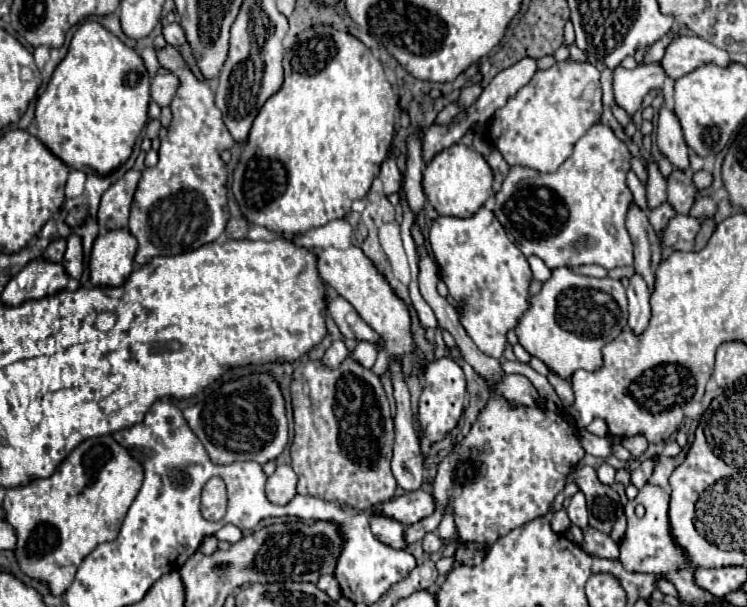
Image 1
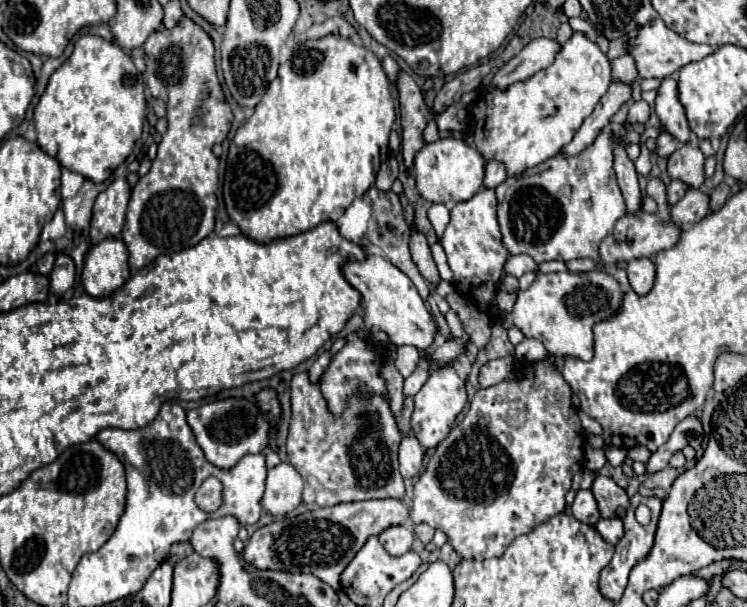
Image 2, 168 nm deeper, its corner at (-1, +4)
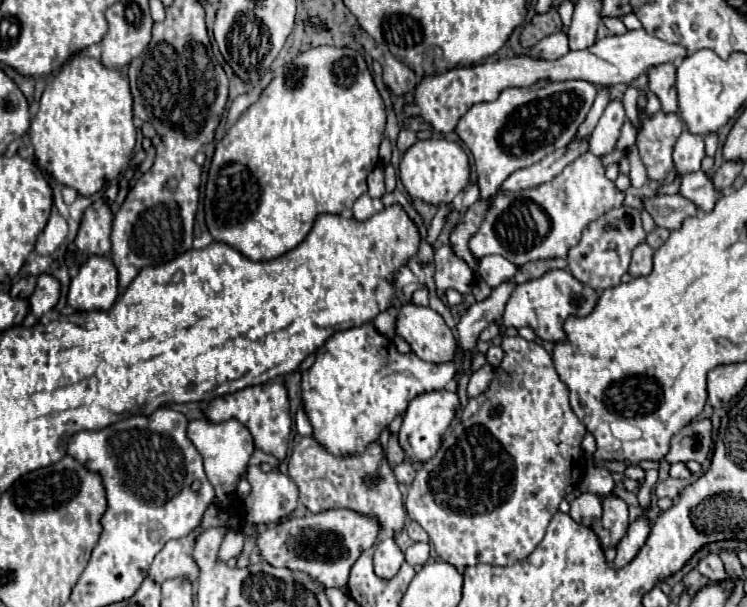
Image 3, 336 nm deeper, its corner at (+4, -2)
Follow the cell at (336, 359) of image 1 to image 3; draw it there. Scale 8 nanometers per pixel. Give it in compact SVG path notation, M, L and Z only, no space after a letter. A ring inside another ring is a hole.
M300 409L296 415L296 431L298 431L298 435L312 435L312 425L310 425L304 409Z

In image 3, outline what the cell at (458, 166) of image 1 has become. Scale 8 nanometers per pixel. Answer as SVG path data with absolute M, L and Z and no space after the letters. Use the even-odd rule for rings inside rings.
M444 137L416 141L400 161L400 181L410 197L422 199L426 203L450 203L470 181L468 157L460 145L446 141Z

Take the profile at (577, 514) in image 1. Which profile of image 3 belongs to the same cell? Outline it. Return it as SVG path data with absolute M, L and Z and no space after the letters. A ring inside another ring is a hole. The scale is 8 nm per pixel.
M582 493L570 503L570 517L586 527L592 527L602 517L600 497L592 493Z

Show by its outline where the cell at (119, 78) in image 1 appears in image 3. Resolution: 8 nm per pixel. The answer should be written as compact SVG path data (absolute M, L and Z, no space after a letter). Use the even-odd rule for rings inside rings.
M88 55L74 57L54 77L52 85L44 89L38 113L30 125L30 143L34 147L38 165L48 175L52 175L56 183L76 189L82 197L98 193L104 183L112 181L130 161L136 143L136 127L132 123L132 95L126 77L122 77L118 69L106 69L98 59Z

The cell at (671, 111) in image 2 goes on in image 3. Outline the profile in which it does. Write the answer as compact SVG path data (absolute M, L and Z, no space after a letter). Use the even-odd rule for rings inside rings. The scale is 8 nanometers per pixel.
M672 63L654 65L648 69L648 87L662 101L662 109L666 113L674 113L678 109L676 101L676 67Z

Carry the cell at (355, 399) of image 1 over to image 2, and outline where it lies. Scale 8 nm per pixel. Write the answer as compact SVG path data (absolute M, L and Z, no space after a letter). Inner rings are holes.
M295 373L291 379L291 429L287 453L291 465L303 475L303 501L319 507L333 507L363 499L403 499L405 487L397 465L399 429L389 401L379 395L353 393L345 401L341 415L333 415L319 383L309 381L309 373Z

